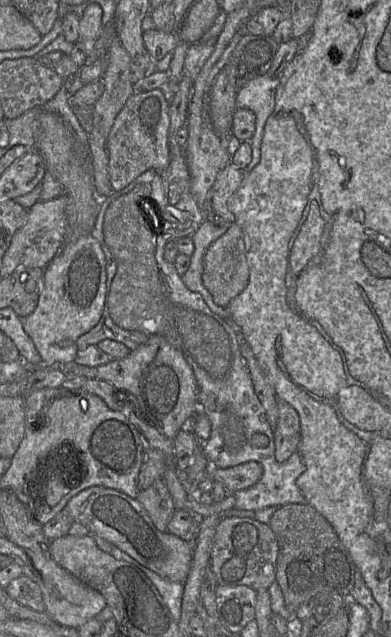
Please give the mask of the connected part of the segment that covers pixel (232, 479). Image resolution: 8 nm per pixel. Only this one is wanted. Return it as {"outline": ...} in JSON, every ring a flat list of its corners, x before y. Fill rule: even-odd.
{"outline":[[247,462,231,468,209,467,208,475,224,484,230,493,253,486,262,476,262,467,257,462]]}

